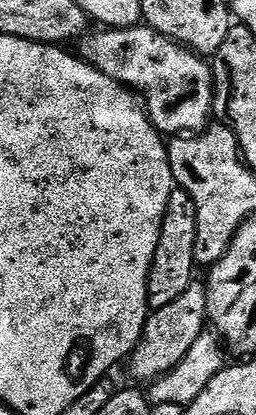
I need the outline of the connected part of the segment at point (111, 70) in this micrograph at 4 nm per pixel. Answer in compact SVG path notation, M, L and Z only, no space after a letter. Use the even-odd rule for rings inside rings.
M148 26L90 31L79 41L79 55L95 70L135 90L157 131L169 138L196 134L213 116L213 69L197 53Z

